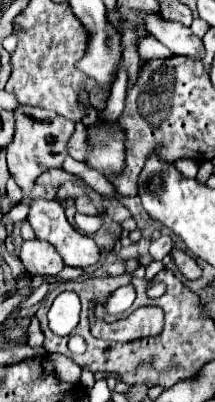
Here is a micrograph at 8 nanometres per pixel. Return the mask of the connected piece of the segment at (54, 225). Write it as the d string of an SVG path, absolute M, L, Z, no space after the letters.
M30 199L30 209L28 209L28 217L26 221L32 225L34 233L38 239L44 239L48 243L52 243L56 247L56 251L60 253L60 257L64 259L66 265L70 267L92 267L98 263L100 259L100 249L96 247L94 239L88 237L86 233L80 233L78 229L74 229L66 215L64 215L64 207L58 201L48 201L48 199Z

